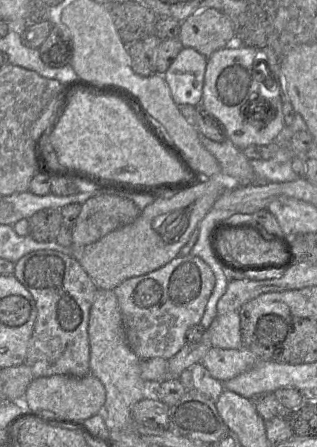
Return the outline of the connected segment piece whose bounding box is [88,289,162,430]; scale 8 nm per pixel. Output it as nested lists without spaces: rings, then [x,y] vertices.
[[[99,289],[97,291],[89,314],[88,337],[90,345],[90,373],[101,381],[106,391],[105,404],[102,412],[99,414],[102,415],[108,430],[131,430],[131,425],[136,423],[131,415],[132,407],[145,398],[153,398],[153,387],[162,382],[149,382],[142,379],[140,375],[141,360],[127,343],[118,300],[113,290]]]

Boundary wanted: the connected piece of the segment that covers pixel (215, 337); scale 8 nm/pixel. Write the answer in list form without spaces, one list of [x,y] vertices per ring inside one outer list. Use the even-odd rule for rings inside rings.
[[[238,311],[217,315],[207,330],[214,348],[239,349],[244,346]]]

